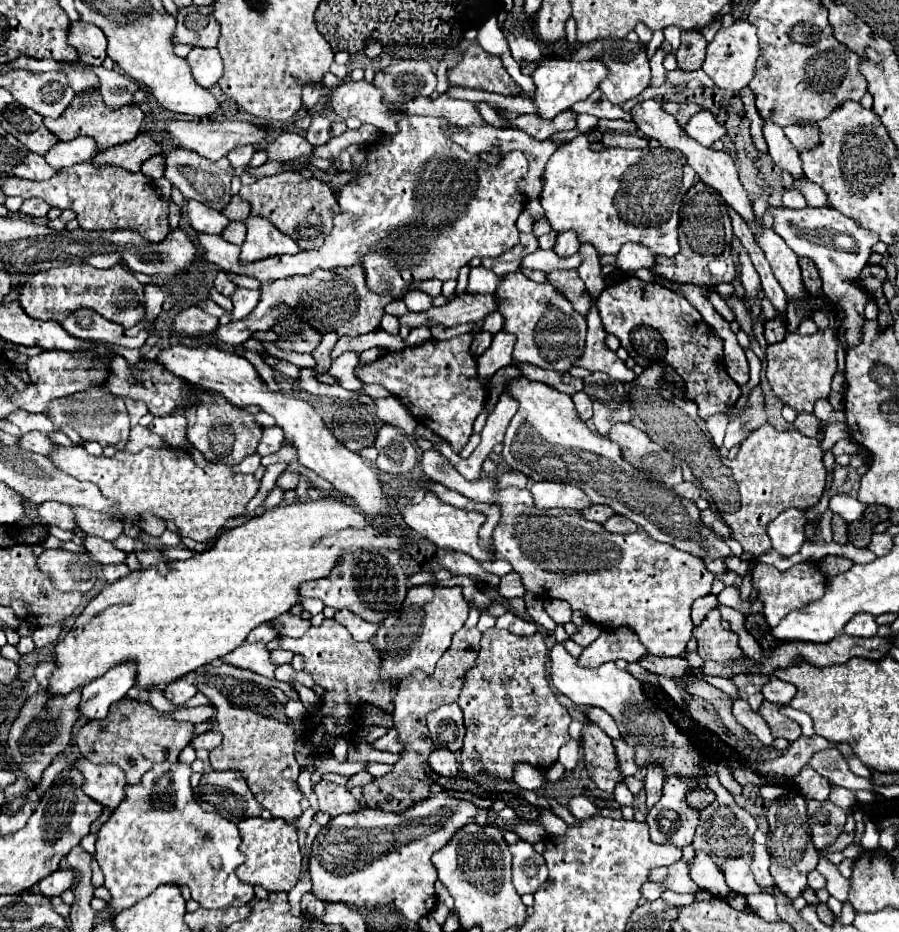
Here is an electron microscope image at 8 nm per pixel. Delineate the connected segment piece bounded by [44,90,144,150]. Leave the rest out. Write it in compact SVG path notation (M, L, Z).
M86 90L86 92L88 94L76 96L60 118L56 118L56 120L52 120L52 118L44 120L44 124L48 128L52 128L52 132L56 132L58 140L70 142L76 136L90 136L104 150L104 148L110 148L110 146L116 146L116 144L130 142L130 140L134 140L138 136L138 132L142 128L142 120L144 120L144 112L138 106L130 104L130 106L122 106L118 110L112 110L112 108L108 108L104 104L102 96L96 94L98 90Z

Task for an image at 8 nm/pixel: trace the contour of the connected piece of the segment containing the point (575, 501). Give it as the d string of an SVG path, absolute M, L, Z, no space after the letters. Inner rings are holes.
M534 482L530 486L530 492L536 500L538 508L574 508L584 510L590 508L594 502L572 484L560 484L560 482Z

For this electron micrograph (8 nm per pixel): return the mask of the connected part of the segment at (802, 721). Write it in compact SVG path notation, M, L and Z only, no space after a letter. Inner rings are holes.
M786 706L780 710L780 713L798 722L798 724L801 726L802 734L804 736L810 737L815 734L812 719L805 712L796 710L791 706Z

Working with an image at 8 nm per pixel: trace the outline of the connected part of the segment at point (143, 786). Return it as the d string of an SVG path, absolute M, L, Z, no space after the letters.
M182 762L154 764L142 776L140 784L134 784L134 786L128 784L124 788L124 800L112 812L108 822L100 828L94 856L104 872L104 878L106 878L104 886L111 894L111 900L107 906L114 914L126 910L126 906L132 906L144 898L144 850L148 850L148 844L150 844L150 852L152 852L150 870L154 870L154 874L158 876L158 880L148 884L150 890L154 890L160 884L170 884L170 882L172 884L186 884L192 888L192 898L202 908L244 906L252 900L254 888L236 876L236 868L244 862L244 856L238 850L238 846L242 842L238 826L220 814L204 812L196 804L192 790L190 790L190 776L192 776L190 764L182 764Z

